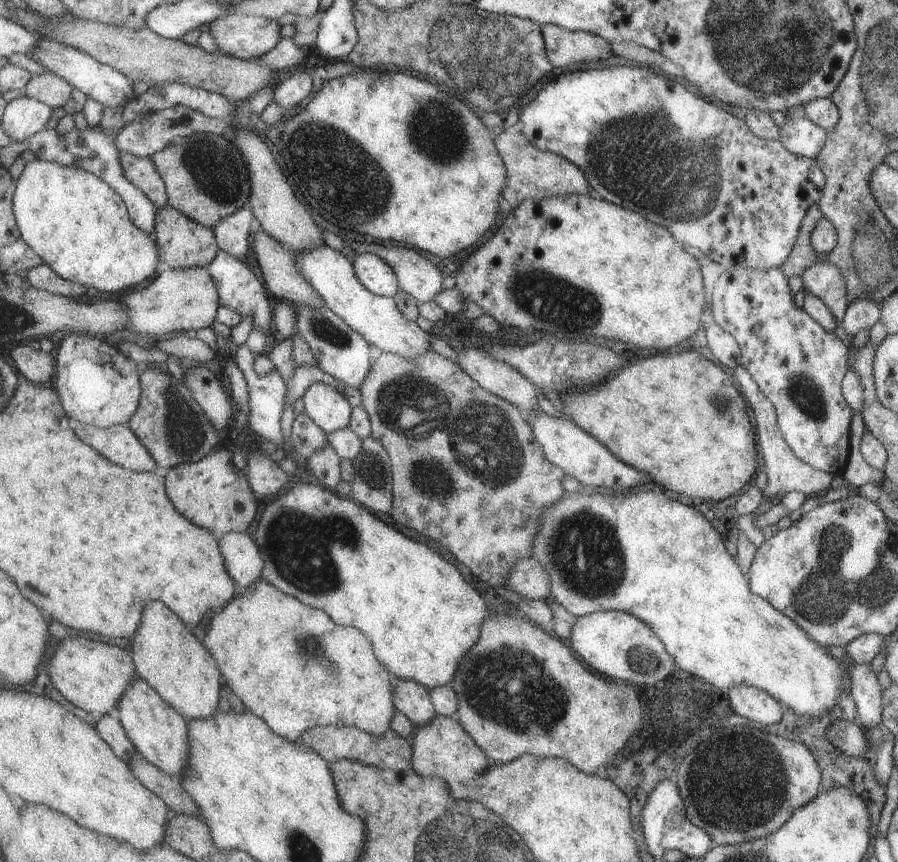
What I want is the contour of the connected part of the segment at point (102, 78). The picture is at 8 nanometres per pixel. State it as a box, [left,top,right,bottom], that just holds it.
[29,37,137,108]

